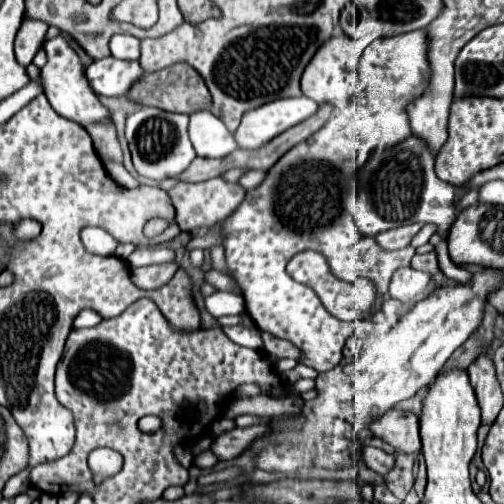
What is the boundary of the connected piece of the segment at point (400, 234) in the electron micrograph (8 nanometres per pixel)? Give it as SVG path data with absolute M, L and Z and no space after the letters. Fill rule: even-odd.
M411 224L411 226L399 226L399 228L393 228L393 230L387 230L387 232L381 232L375 236L377 244L383 248L383 250L399 250L399 248L405 248L409 246L411 238L421 230L421 226L417 224Z

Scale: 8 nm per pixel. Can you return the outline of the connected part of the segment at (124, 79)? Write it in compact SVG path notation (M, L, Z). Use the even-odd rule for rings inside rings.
M113 56L95 60L87 66L85 76L99 96L125 96L135 82L139 82L145 72L137 60L119 60Z

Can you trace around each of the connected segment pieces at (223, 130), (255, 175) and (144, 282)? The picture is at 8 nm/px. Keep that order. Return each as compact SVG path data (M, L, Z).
M209 110L195 112L189 118L189 138L197 156L223 158L237 150L233 132L229 132L227 126Z
M249 170L249 172L245 172L245 174L239 178L239 184L241 184L245 190L249 190L249 188L253 188L253 186L259 186L263 178L265 178L265 172L261 172L261 170Z
M169 262L169 264L153 264L153 266L141 266L137 270L131 270L131 280L135 286L151 290L151 288L161 288L163 284L167 284L173 274L177 272L177 264Z

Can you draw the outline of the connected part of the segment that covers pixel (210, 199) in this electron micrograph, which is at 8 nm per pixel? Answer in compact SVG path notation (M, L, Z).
M211 178L205 182L179 182L175 188L169 190L169 196L173 200L173 206L177 210L177 224L183 232L191 232L201 226L211 226L227 216L233 214L233 210L243 202L245 190L239 184L229 184L223 178Z

